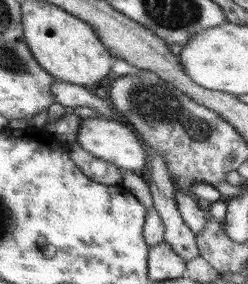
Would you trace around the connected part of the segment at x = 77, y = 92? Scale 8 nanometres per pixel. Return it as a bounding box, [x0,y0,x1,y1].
[50,79,123,121]

